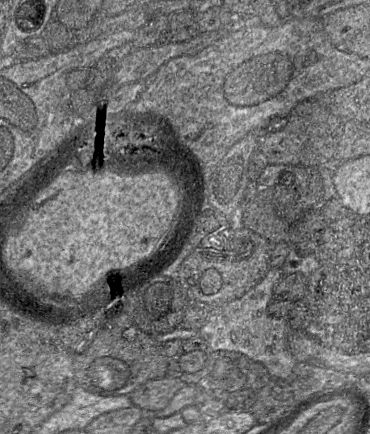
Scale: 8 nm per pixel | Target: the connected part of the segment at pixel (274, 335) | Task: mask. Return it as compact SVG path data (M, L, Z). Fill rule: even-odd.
M270 268L264 278L242 297L211 308L205 324L199 329L201 336L215 351L238 352L262 364L272 379L290 379L298 363L288 348L291 328L285 318L271 316L268 306L274 300L273 291L284 276L281 268Z

